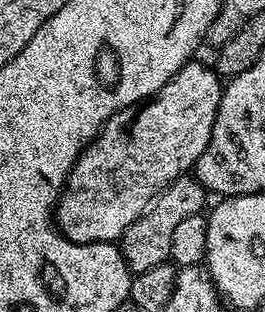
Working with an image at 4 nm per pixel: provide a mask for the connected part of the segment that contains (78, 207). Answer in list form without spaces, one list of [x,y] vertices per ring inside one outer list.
[[[192,60],[186,62],[175,77],[152,97],[118,110],[83,149],[67,176],[65,189],[57,203],[59,233],[70,242],[115,242],[122,239],[123,233],[145,213],[165,187],[186,175],[205,152],[223,87],[224,83],[210,65],[202,66],[198,60]]]

